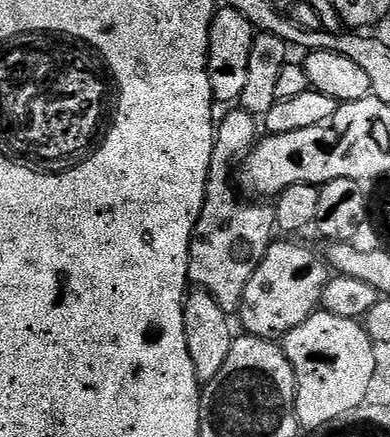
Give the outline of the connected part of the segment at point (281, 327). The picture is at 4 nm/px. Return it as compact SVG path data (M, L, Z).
M273 241L245 286L238 307L241 329L247 335L265 340L283 339L319 307L331 275L329 263L310 247L298 242Z

